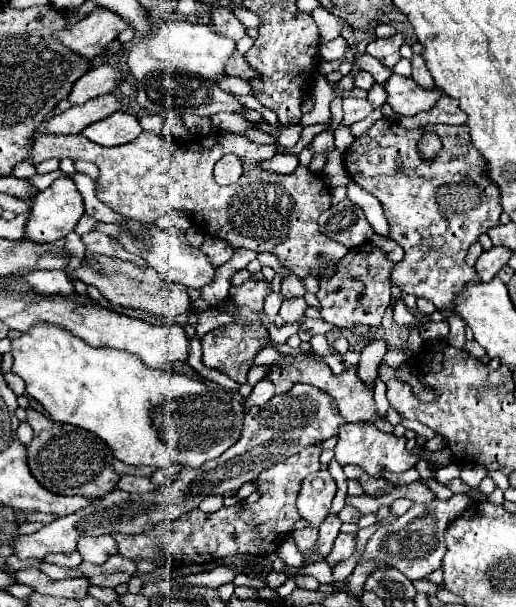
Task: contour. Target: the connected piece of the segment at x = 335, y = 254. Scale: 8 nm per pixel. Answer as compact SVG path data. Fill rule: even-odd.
M144 131L136 141L118 147L100 147L90 143L82 133L42 133L34 141L30 161L34 165L50 157L92 161L99 169L96 196L116 213L136 221L156 221L172 209L186 211L204 233L228 241L234 249L244 247L256 253L274 253L282 267L298 277L308 277L314 275L318 257L340 261L348 249L320 232L320 213L332 205L330 189L324 185L322 177L306 167L298 167L290 175L262 173L262 169L254 169L254 163L270 159L272 155L274 145L252 143L250 139L232 133L200 137L186 143L170 143L162 135ZM226 153L234 153L242 159L244 175L238 183L220 187L212 177L212 169Z

